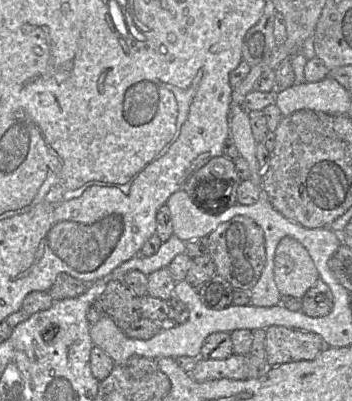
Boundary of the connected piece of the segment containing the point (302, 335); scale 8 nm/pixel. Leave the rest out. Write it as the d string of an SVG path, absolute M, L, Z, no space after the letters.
M275 325L265 329L266 360L270 366L314 359L324 348L316 332Z

